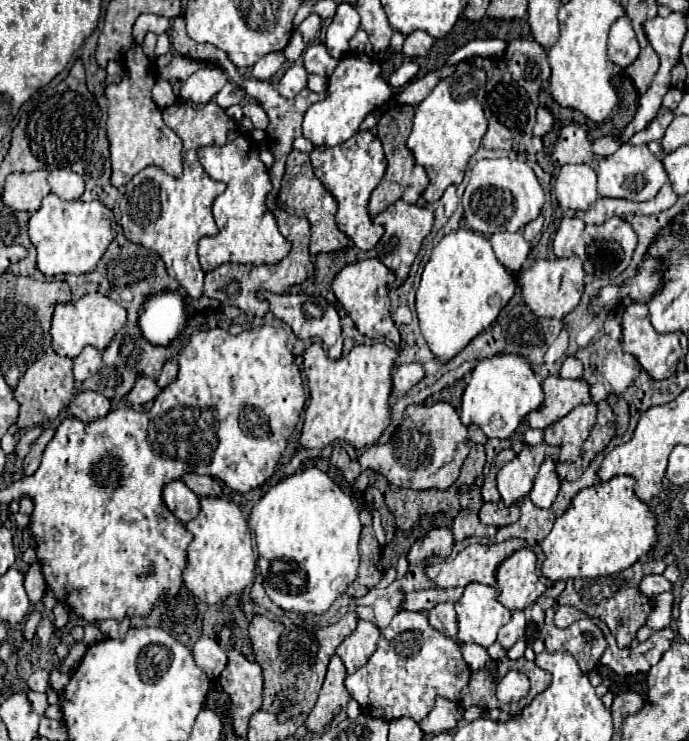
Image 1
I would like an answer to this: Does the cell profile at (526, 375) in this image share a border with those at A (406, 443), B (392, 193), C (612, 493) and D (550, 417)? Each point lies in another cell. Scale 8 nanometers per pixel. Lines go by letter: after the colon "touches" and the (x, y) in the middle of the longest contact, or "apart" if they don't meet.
A: touches (460, 419)
B: apart
C: apart
D: touches (542, 401)

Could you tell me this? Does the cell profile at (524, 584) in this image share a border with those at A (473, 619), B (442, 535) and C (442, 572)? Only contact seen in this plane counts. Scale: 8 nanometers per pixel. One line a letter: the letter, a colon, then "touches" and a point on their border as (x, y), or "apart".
A: touches (501, 602)
B: apart
C: touches (503, 560)

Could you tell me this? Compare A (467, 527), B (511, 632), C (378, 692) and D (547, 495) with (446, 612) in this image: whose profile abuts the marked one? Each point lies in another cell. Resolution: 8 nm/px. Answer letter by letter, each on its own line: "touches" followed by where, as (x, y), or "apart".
A: apart
B: apart
C: touches (438, 630)
D: apart

